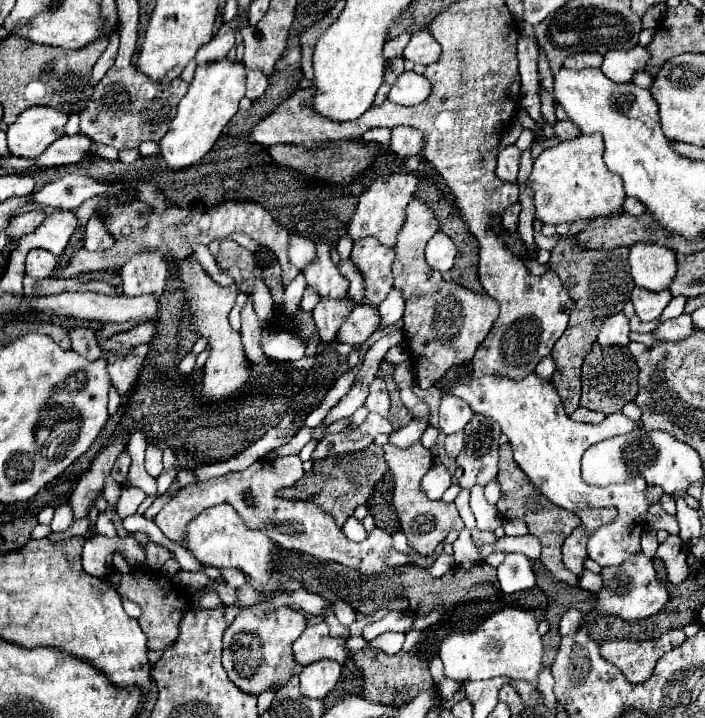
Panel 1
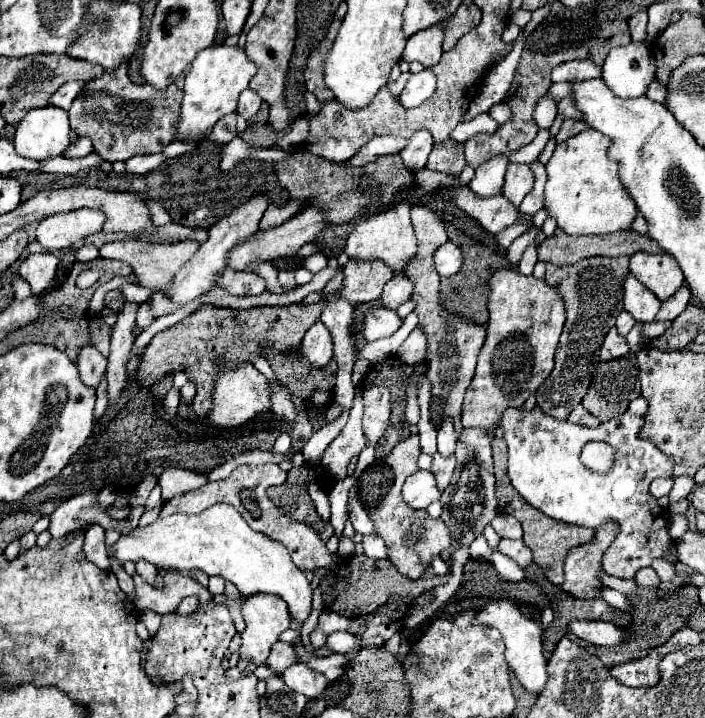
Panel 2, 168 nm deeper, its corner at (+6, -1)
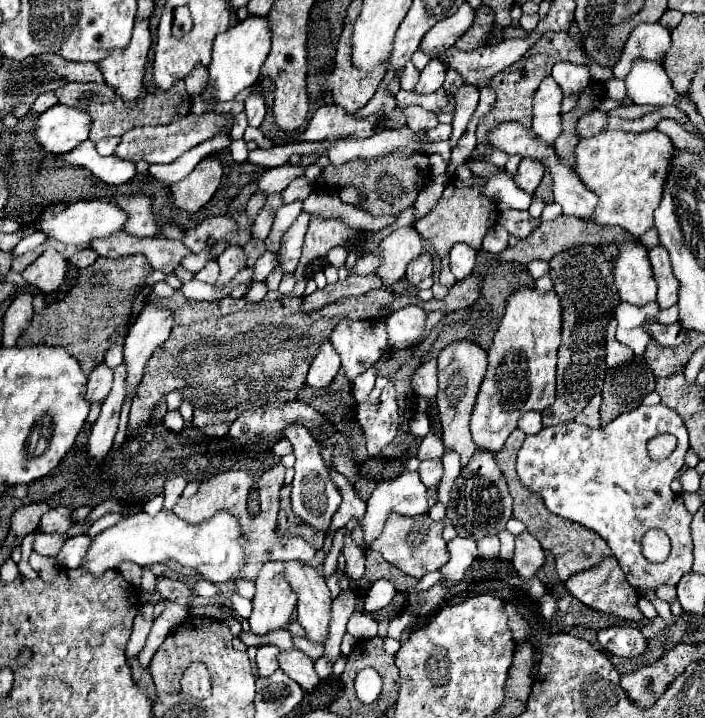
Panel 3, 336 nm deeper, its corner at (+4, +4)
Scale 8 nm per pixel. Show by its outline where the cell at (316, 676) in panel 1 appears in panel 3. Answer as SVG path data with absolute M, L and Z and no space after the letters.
M293 647L287 651L279 651L279 667L297 681L305 691L311 691L319 683L319 675L315 673L313 659L309 659L301 649Z

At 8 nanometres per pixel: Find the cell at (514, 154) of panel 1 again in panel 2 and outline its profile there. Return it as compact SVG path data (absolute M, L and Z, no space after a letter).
M509 164L507 174L505 174L505 184L503 184L503 194L519 206L521 200L531 192L533 188L533 174L527 164Z

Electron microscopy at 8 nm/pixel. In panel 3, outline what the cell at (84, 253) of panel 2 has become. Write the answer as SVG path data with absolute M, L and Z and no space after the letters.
M81 249L81 251L77 251L67 263L73 265L73 267L77 267L77 269L85 269L85 267L91 267L97 257L99 257L99 255L97 255L95 251L91 251L91 249Z

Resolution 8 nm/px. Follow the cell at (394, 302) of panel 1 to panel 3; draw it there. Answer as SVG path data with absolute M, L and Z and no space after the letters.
M423 251L415 261L409 263L407 267L407 275L405 279L409 279L411 283L421 283L425 277L429 277L433 273L433 263L431 263L431 257L427 251Z

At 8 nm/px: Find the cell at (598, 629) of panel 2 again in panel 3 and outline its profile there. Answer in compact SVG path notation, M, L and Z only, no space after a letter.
M609 627L599 631L599 643L617 657L639 657L647 649L647 639L635 627Z

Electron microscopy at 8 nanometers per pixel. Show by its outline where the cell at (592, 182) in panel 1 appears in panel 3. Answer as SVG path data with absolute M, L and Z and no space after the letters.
M603 131L591 139L581 139L575 157L575 171L581 181L601 199L595 211L595 223L619 225L633 237L641 237L653 227L653 211L661 203L665 179L671 171L671 155L675 147L665 133L643 131Z

